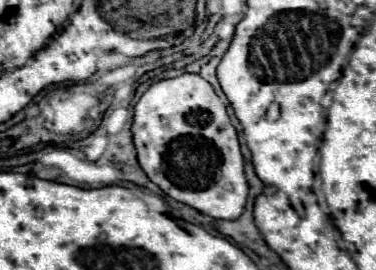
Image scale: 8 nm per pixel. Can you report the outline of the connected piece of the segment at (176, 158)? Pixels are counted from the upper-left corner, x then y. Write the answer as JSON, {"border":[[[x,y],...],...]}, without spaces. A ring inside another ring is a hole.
{"border":[[[199,74],[161,80],[135,104],[133,144],[151,182],[169,198],[217,220],[237,220],[247,200],[247,178],[237,132],[213,86]]]}

